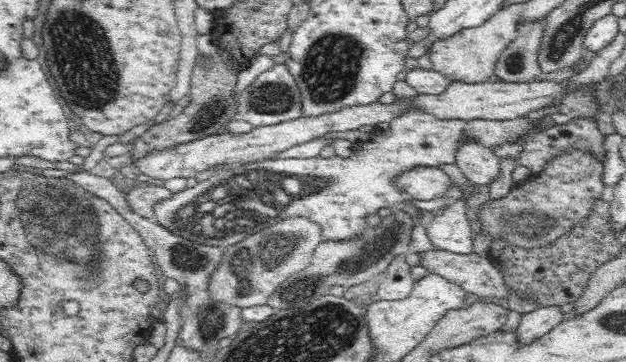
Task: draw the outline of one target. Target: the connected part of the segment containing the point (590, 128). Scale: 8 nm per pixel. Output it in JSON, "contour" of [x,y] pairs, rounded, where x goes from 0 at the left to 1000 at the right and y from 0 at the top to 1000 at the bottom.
{"contour":[[[927,326],[906,345],[891,343],[887,351],[872,356],[866,365],[853,373],[851,387],[845,387],[839,401],[827,409],[823,431],[826,450],[842,461],[850,478],[864,475],[871,456],[875,456],[875,445],[883,434],[909,423],[911,414],[933,414],[936,425],[949,431],[949,436],[966,439],[965,390],[966,373],[963,373],[947,329]]]}

